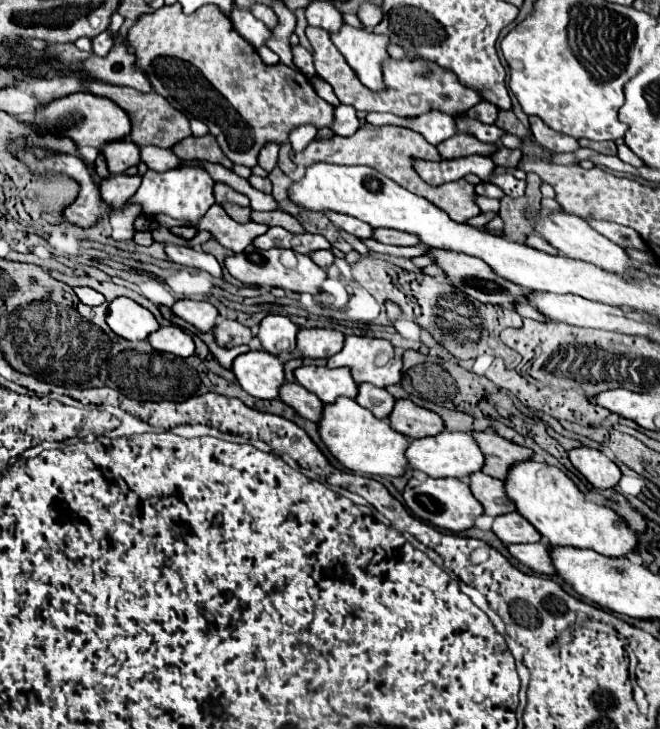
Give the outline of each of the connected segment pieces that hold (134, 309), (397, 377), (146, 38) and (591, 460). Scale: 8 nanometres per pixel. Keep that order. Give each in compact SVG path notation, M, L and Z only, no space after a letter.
M117 297L111 301L107 309L107 325L127 341L147 339L153 331L159 329L153 313L127 297Z
M345 337L343 349L329 357L327 367L349 367L357 383L373 383L375 387L389 387L401 383L401 357L395 355L387 339L373 337Z
M179 3L171 7L165 5L151 15L143 15L131 27L127 41L135 47L137 67L147 73L153 89L163 95L177 111L203 121L209 127L209 133L217 139L221 151L235 165L245 165L249 169L255 167L257 155L265 143L273 141L281 145L287 141L291 129L303 123L313 123L319 129L333 123L333 107L313 91L311 83L305 83L305 77L299 71L283 63L265 65L257 51L233 29L231 19L215 5L203 5L191 15L185 15Z
M591 447L571 449L569 459L585 475L585 479L597 489L611 489L621 479L621 469L597 449Z

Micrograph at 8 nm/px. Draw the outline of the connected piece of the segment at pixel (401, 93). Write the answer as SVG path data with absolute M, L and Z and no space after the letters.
M307 27L305 29L305 35L307 35L307 39L313 47L311 55L313 55L315 71L323 81L327 81L333 87L337 99L343 105L351 105L357 111L365 111L365 113L387 111L387 113L393 113L397 117L419 117L419 115L423 115L427 111L433 111L433 109L439 109L447 115L459 117L459 115L465 115L471 107L475 107L481 101L477 91L471 91L471 89L463 87L455 79L455 73L439 67L437 63L429 63L431 69L435 69L435 71L431 71L427 77L423 77L421 71L423 71L425 63L409 61L409 59L385 59L383 67L381 67L385 87L381 91L371 91L359 81L355 71L347 65L343 55L335 49L335 45L329 39L329 33L327 31L317 31L317 29L319 27Z

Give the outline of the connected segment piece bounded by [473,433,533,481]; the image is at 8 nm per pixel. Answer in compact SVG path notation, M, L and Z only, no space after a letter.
M473 433L473 439L485 453L485 467L483 473L505 481L507 471L515 465L521 463L523 459L533 459L533 451L521 445L515 445L497 433Z

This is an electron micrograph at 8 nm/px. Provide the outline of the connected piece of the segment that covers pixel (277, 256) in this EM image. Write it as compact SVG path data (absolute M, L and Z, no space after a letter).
M249 245L245 251L227 257L225 267L235 279L239 279L245 285L257 285L257 287L267 285L267 287L281 287L281 289L293 291L293 293L317 295L319 285L325 281L325 273L307 255L301 255L301 253L295 253L295 257L297 257L295 267L285 267L281 263L281 253L283 253L283 249L263 251L263 249L257 249L255 245Z

